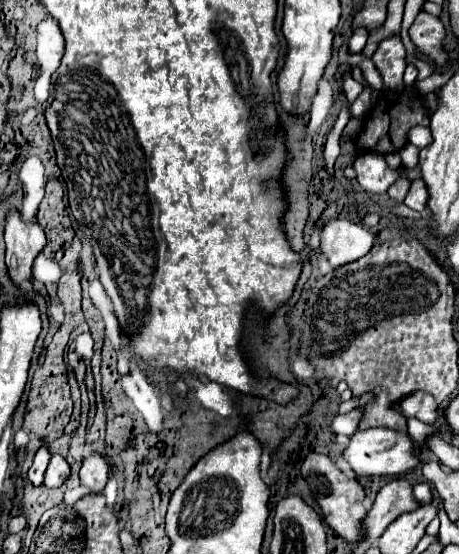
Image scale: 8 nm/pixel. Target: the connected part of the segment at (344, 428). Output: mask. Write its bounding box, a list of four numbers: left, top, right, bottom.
[330,410,360,436]

